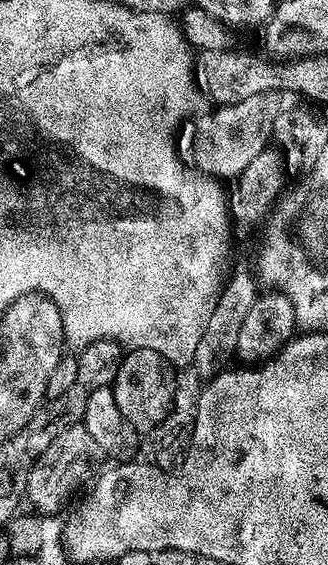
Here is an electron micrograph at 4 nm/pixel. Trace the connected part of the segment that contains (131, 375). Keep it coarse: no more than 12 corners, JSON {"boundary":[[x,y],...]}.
{"boundary":[[154,348],[121,357],[111,387],[137,432],[166,420],[176,374]]}

